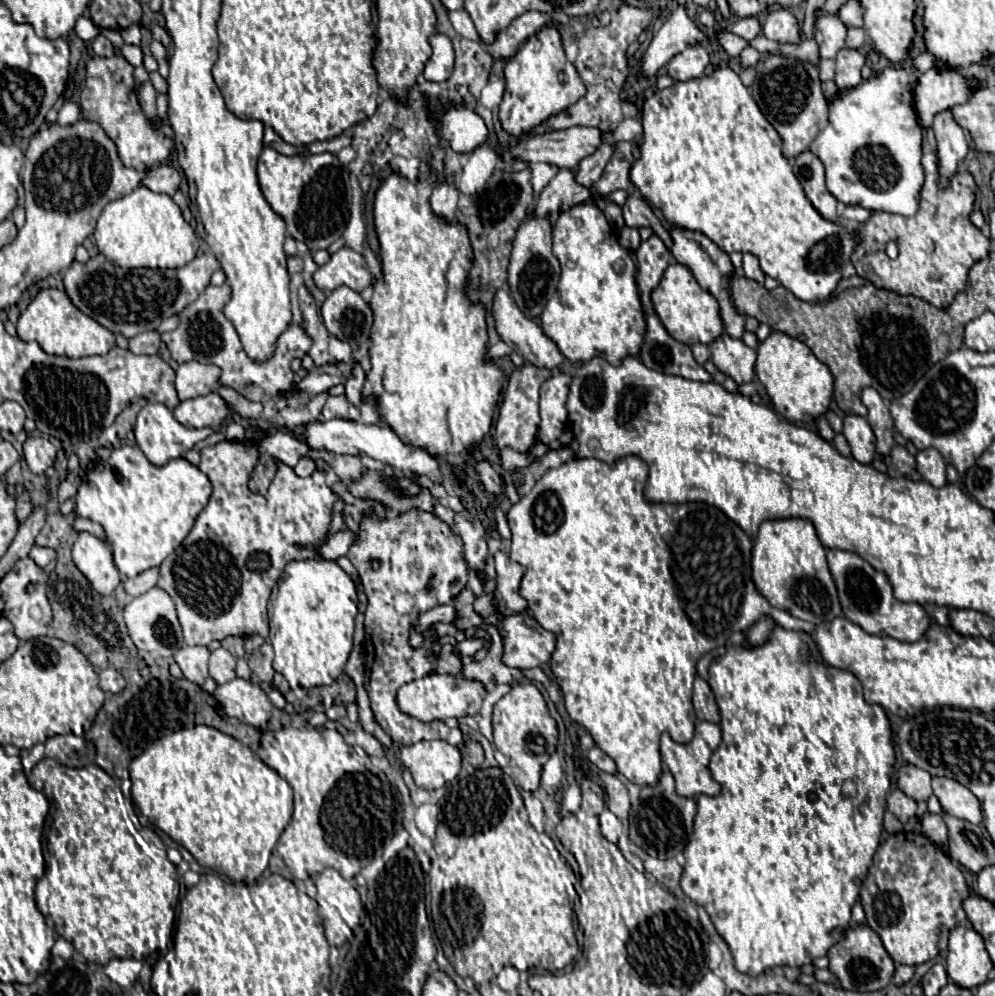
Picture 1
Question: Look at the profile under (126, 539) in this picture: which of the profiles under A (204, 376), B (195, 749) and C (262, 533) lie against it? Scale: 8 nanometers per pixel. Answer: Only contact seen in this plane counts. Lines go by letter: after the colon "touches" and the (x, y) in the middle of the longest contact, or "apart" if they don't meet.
A: apart
B: apart
C: touches (197, 514)

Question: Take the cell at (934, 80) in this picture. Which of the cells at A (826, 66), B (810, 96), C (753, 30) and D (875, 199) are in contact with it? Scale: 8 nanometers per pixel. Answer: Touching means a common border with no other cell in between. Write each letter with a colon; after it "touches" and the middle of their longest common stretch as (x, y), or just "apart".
A: apart
B: apart
C: apart
D: touches (913, 106)

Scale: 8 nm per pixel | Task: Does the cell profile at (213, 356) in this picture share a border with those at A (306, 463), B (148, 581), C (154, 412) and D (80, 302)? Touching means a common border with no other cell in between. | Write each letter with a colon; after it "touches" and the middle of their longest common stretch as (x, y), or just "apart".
A: apart
B: apart
C: apart
D: touches (194, 301)

